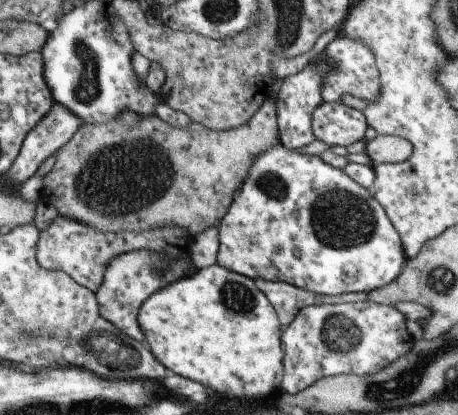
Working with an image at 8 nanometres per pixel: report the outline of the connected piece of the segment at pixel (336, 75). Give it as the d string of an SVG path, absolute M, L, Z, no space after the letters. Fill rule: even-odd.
M338 33L319 54L327 59L333 69L326 71L321 78L320 94L324 102L336 102L341 94L351 94L363 101L373 102L380 94L379 72L372 53L364 43L350 41L348 37Z

